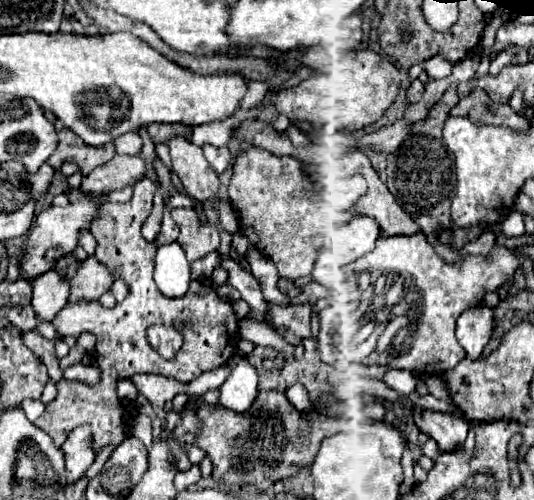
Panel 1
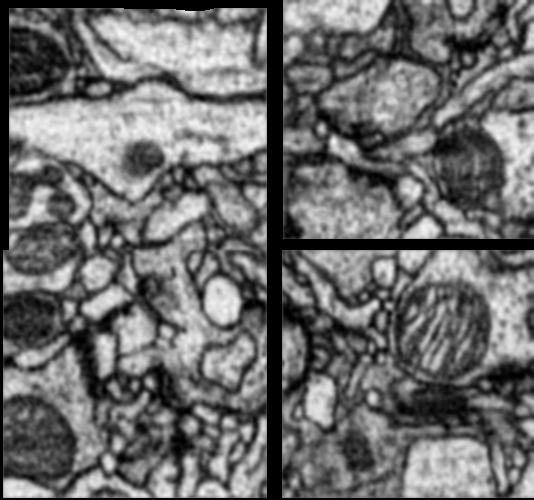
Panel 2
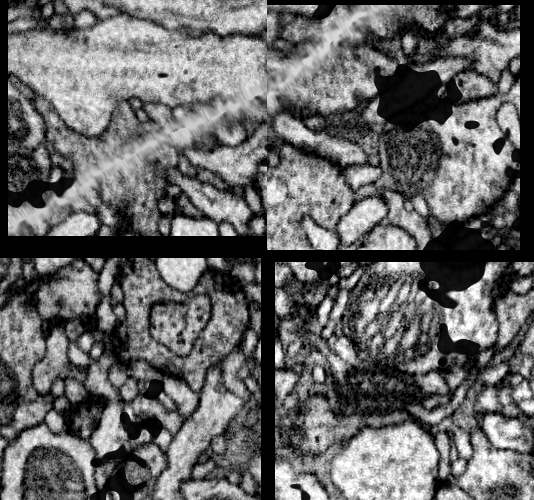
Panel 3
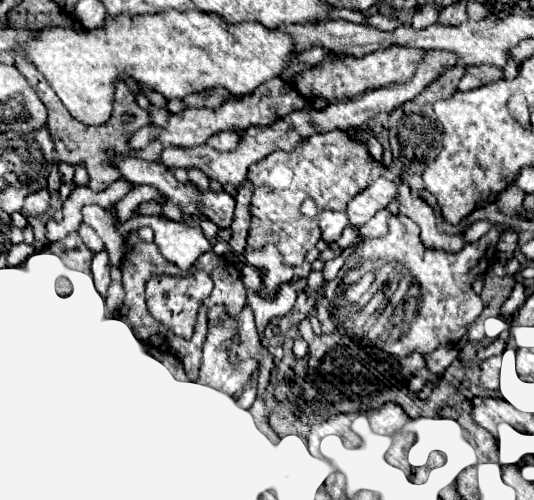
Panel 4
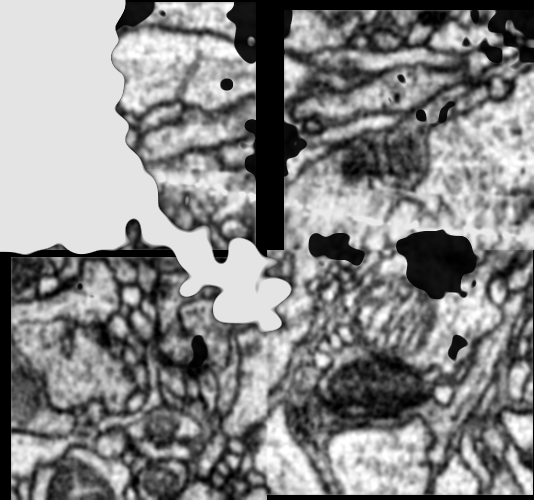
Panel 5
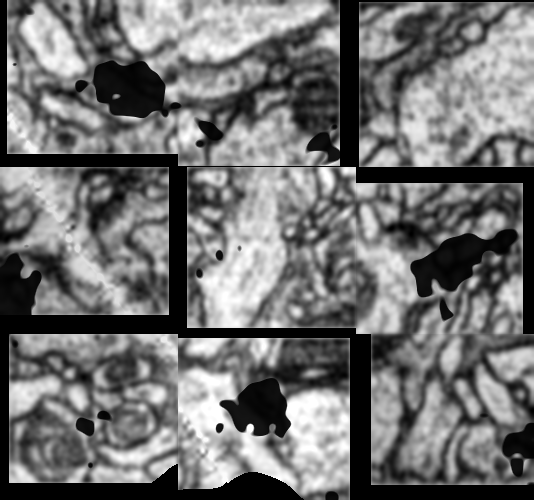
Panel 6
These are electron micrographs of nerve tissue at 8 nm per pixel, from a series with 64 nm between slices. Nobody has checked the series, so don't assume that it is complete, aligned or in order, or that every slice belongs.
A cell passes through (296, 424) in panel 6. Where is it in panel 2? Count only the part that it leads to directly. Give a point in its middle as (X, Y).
(448, 490)

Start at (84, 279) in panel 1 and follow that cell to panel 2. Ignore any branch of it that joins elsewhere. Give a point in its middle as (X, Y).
(135, 332)

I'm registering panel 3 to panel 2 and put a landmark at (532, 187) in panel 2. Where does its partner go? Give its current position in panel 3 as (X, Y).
(474, 181)

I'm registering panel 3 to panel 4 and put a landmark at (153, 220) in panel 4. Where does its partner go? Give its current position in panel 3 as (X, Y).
(168, 219)

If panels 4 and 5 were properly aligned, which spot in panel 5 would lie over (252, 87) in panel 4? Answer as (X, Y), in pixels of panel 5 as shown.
(217, 103)

